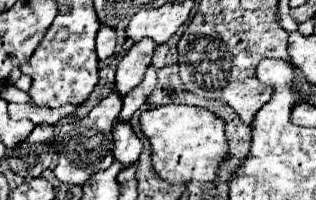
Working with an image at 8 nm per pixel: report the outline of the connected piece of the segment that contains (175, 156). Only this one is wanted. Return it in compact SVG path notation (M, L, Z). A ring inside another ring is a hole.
M179 104L157 106L141 114L141 128L151 142L155 172L171 184L187 184L191 180L213 182L217 170L229 158L225 122L207 108Z

